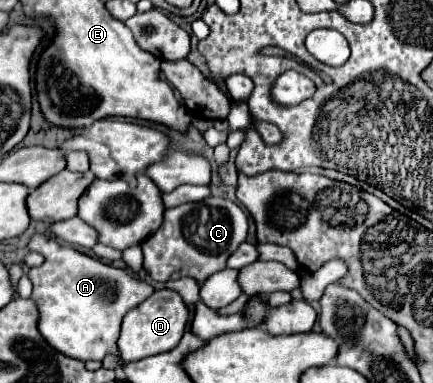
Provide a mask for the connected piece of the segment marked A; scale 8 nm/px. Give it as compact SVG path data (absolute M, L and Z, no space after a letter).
M33 235L29 249L45 257L41 267L33 267L29 271L29 279L33 283L31 299L39 309L37 329L43 339L67 357L101 361L109 349L117 347L115 341L119 337L119 327L125 313L143 303L155 289L123 269L105 265L43 235Z

